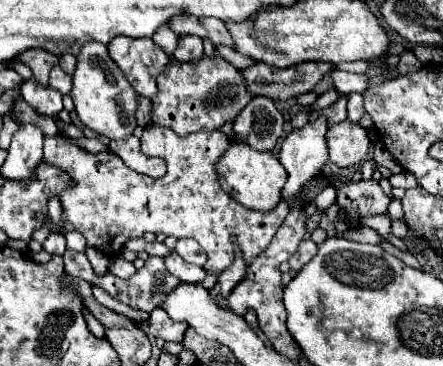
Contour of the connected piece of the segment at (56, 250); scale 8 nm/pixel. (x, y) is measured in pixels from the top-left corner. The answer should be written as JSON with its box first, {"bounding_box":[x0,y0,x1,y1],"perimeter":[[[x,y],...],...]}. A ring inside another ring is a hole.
{"bounding_box":[42,233,66,255],"perimeter":[[[50,233],[48,239],[42,243],[44,251],[50,253],[50,255],[64,255],[66,251],[66,241],[64,241],[64,235],[60,233]]]}

